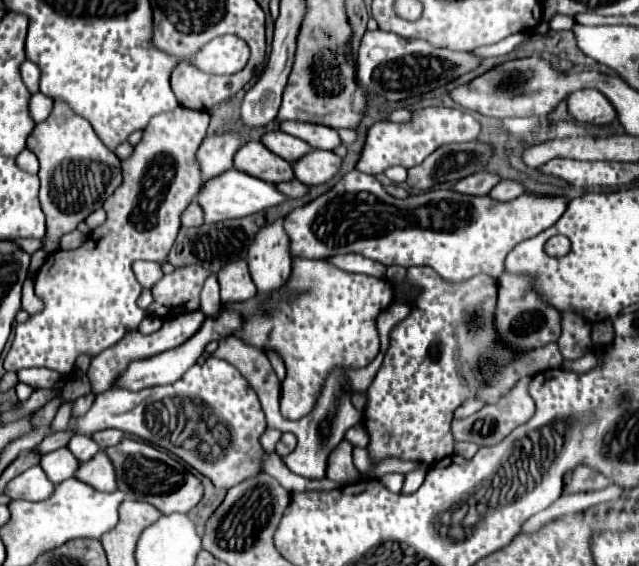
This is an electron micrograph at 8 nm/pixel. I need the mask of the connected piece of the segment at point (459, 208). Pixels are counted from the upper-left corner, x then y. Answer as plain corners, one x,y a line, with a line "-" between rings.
349,172
345,174
327,194
309,202
303,208
293,210
283,226
289,236
289,248
293,258
331,258
339,254
361,254
365,258
377,260
385,266
431,266
445,282
459,284
475,274
489,274
499,278
505,270
507,254
523,240
537,236
539,232
551,228
565,212
565,198
545,198
523,194
511,202
497,202
489,196
465,196
453,190
429,190
419,196
409,196
405,200
397,200
385,192
381,182
371,174

